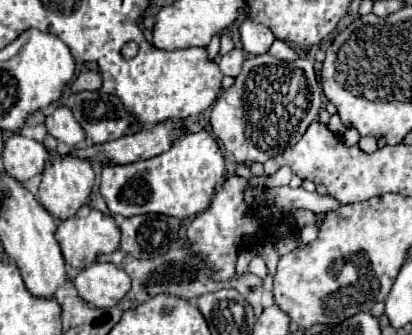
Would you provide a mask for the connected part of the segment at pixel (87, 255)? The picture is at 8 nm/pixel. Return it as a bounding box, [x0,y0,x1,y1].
[55,209,121,269]

